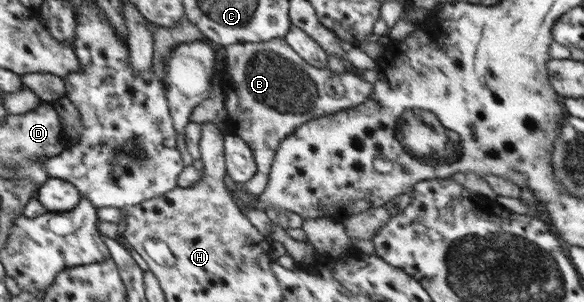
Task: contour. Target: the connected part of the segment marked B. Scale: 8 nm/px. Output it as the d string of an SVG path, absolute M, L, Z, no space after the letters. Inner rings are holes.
M284 37L257 43L236 43L225 47L224 70L228 74L225 107L229 120L236 126L234 135L246 143L253 152L257 164L256 174L242 189L253 195L264 192L274 162L276 149L286 136L312 119L331 115L340 110L361 105L370 97L374 86L354 73L336 73L328 67L321 69L308 64ZM326 80L340 80L340 98L326 91Z

